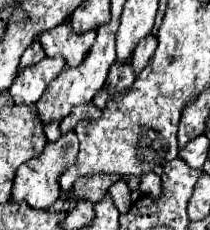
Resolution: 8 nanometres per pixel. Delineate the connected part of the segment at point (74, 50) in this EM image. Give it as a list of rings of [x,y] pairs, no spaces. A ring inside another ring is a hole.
[[[64,22],[40,36],[40,42],[46,50],[46,56],[62,54],[68,62],[68,66],[78,66],[82,58],[86,56],[86,50],[94,44],[96,30],[84,32],[84,34],[74,34],[70,22]]]

